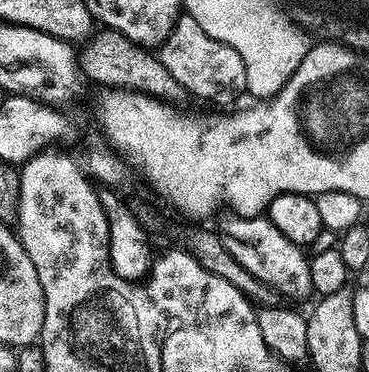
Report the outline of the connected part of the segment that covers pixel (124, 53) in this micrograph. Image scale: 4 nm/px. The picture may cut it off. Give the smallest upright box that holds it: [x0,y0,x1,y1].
[77,29,185,101]

